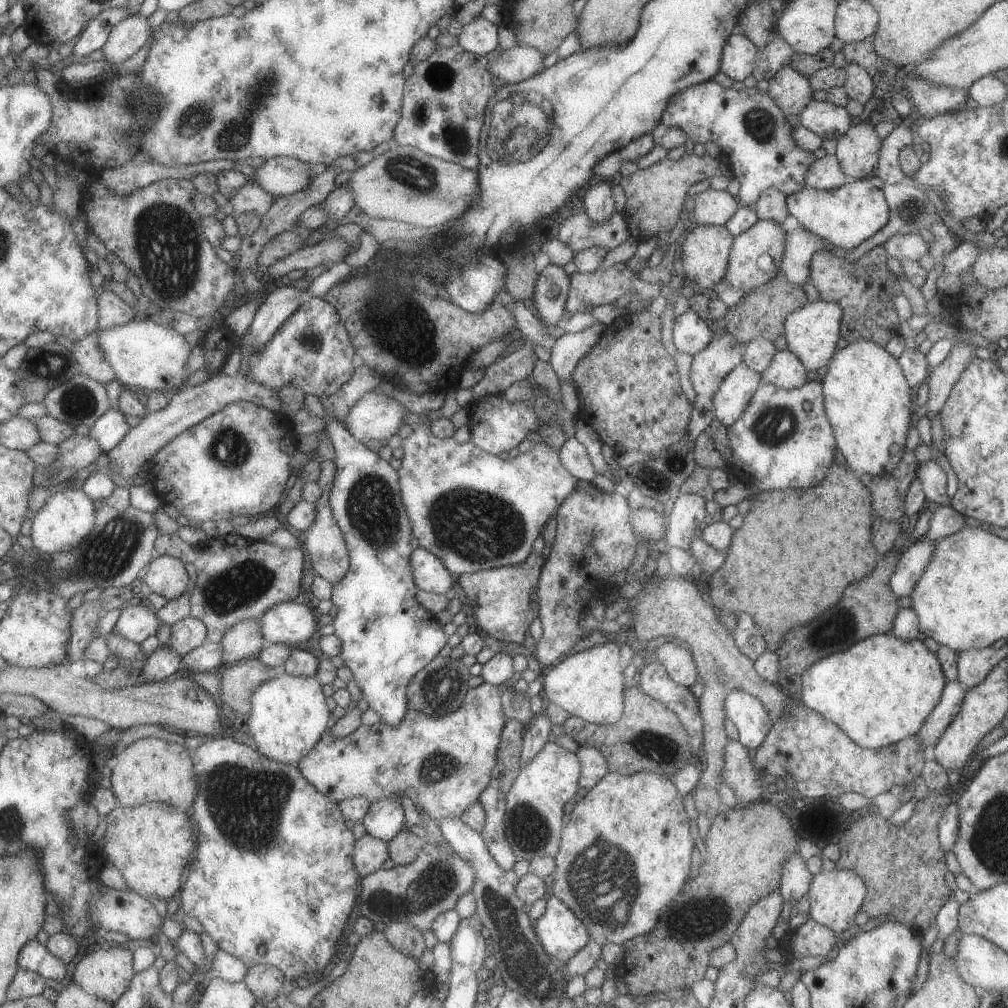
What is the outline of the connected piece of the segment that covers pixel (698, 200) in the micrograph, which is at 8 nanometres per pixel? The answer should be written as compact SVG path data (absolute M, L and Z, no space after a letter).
M706 186L696 188L692 221L697 225L721 225L738 209L736 197Z

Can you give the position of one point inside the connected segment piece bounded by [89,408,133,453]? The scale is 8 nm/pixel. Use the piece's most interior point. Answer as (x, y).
(112, 427)

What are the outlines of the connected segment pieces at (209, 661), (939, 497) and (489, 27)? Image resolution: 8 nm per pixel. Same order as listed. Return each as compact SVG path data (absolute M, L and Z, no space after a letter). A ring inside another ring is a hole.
M207 639L201 646L184 656L184 667L189 673L214 672L224 668L222 644Z
M933 459L919 462L916 477L921 483L926 500L931 504L945 506L950 504L950 498L945 493L945 472Z
M483 17L469 20L457 36L458 45L483 60L483 56L497 46L497 28Z

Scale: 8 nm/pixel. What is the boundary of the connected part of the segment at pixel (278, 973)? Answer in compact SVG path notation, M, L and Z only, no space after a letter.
M273 965L251 967L244 978L259 1001L273 1005L285 986L285 973Z

